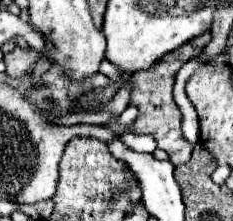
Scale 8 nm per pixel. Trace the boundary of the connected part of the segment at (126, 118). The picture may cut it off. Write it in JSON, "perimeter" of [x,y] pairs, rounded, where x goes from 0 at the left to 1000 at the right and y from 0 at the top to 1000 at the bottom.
{"perimeter":[[[549,475],[549,484],[532,498],[519,525],[511,525],[502,538],[485,538],[455,552],[451,566],[476,561],[476,557],[558,566],[562,557],[571,557],[571,548],[588,529],[588,511],[592,502],[575,480]]]}

